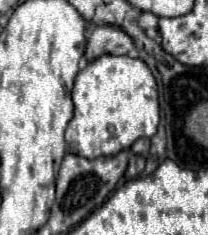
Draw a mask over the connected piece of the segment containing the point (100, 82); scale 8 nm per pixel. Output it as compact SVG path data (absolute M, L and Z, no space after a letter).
M101 55L75 77L73 87L75 115L65 131L67 149L85 159L117 155L141 137L153 137L159 125L157 83L141 59L127 55Z

